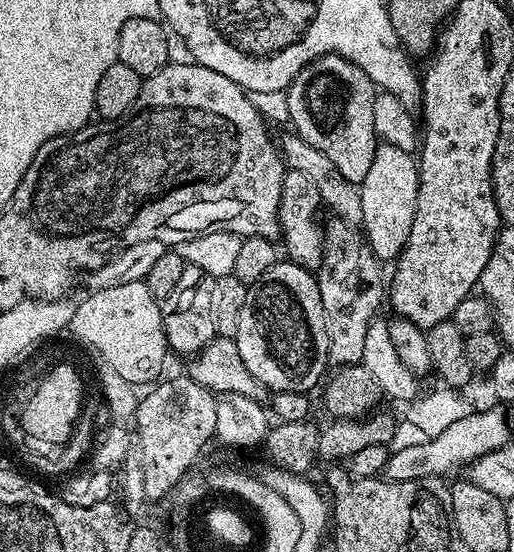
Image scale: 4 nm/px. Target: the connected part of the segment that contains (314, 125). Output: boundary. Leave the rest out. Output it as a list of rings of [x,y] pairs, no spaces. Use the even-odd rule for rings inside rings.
[[[331,54],[310,61],[286,89],[288,116],[296,127],[295,135],[322,150],[338,166],[342,178],[357,186],[370,174],[370,162],[376,160],[374,98],[377,94],[376,85],[357,64]]]

